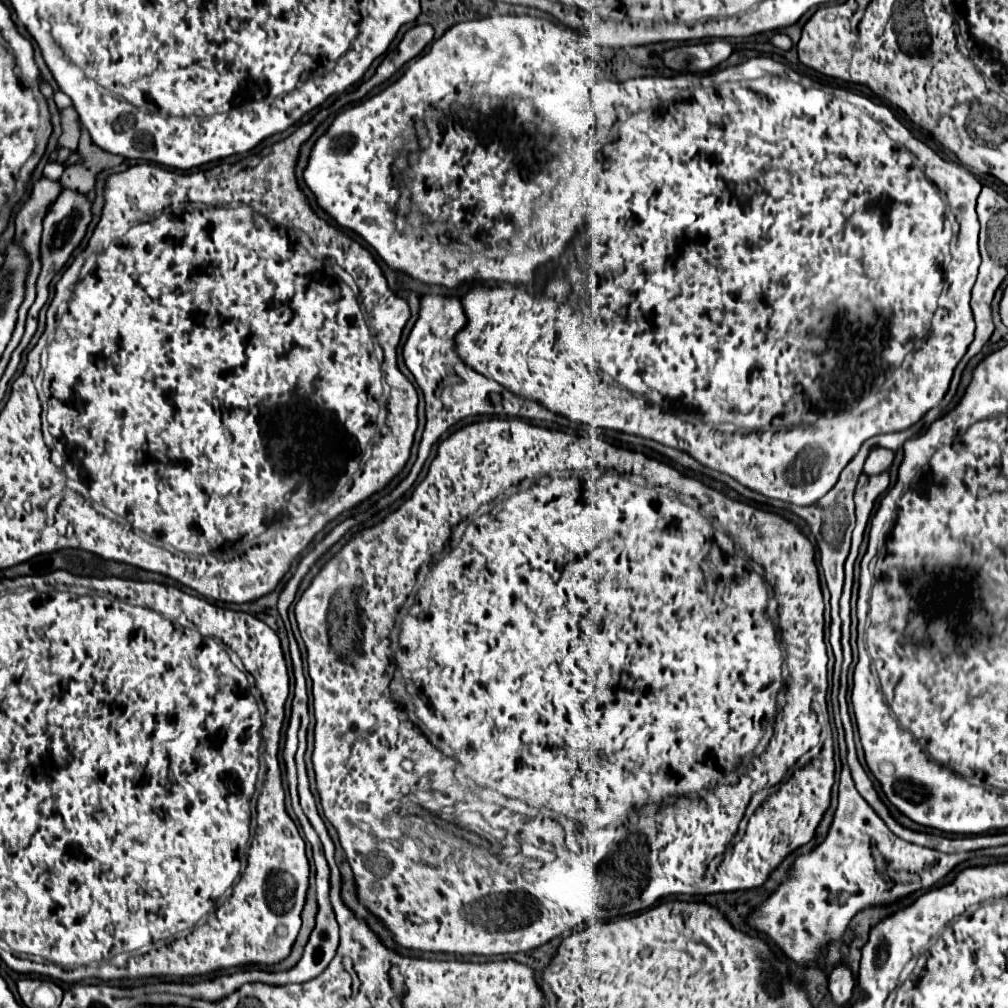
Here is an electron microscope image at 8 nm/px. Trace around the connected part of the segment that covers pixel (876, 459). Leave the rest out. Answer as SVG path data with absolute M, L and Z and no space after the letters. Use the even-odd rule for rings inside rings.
M873 448L865 460L863 472L865 474L879 474L885 472L893 462L893 452L887 448Z

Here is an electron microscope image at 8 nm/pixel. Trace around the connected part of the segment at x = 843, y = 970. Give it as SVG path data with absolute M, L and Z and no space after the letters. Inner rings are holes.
M839 964L833 968L833 972L829 974L829 992L831 992L835 1006L845 1006L851 1000L853 984L855 982L853 982L851 970L847 966Z

